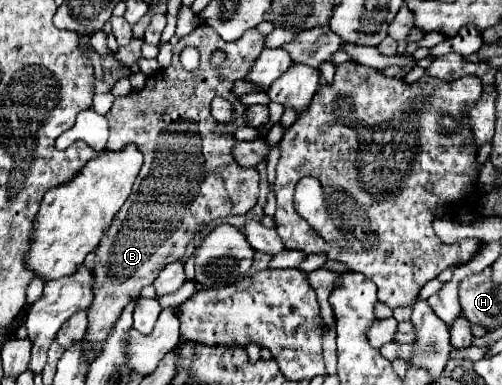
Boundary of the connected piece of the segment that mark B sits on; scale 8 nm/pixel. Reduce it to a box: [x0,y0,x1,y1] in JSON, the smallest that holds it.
[84,25,264,365]

